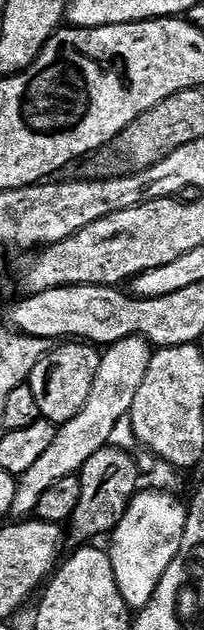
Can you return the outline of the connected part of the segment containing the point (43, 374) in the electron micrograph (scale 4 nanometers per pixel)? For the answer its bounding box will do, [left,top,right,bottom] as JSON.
[30,340,101,424]

